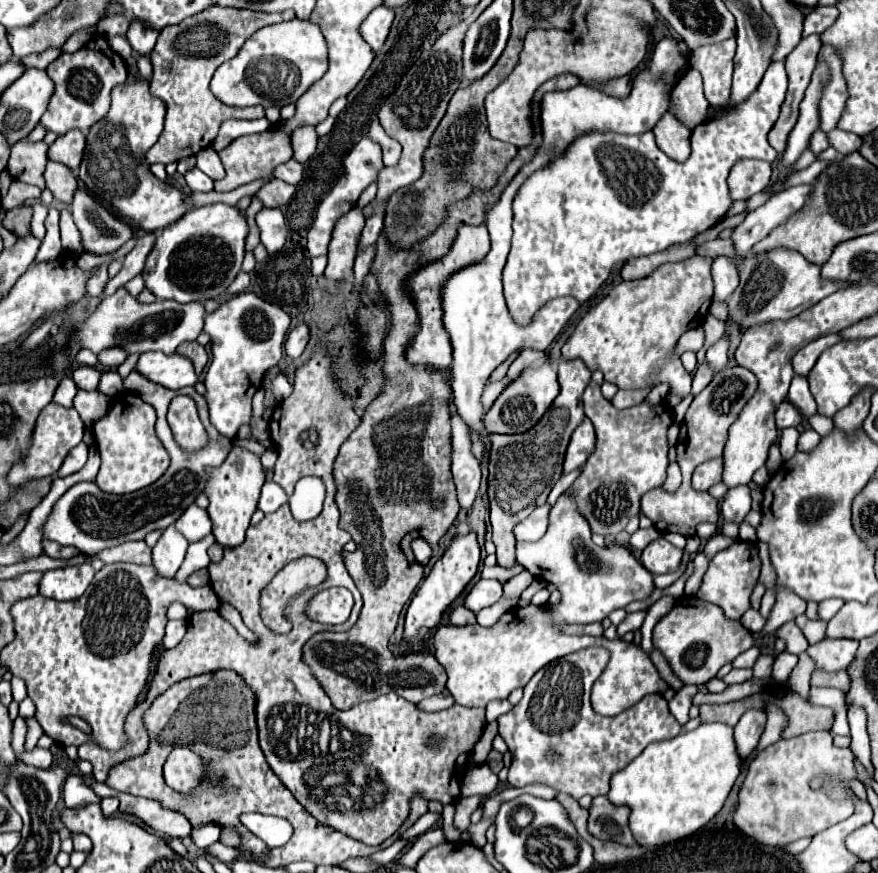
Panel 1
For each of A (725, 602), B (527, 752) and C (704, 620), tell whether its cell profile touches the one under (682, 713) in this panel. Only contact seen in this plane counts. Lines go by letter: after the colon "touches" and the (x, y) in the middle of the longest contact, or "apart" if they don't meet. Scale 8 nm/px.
A: apart
B: touches (673, 715)
C: touches (691, 684)

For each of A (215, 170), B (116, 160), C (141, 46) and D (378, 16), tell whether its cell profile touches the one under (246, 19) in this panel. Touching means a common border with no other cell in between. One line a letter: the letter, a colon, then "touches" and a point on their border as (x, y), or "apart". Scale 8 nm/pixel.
A: touches (202, 149)
B: touches (163, 119)
C: touches (154, 44)
D: apart

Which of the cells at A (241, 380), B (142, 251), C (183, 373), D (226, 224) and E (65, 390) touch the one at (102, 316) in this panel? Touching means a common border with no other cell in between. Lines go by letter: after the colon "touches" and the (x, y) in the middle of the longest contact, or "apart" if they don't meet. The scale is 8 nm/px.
A: touches (203, 322)
B: touches (114, 292)
C: touches (158, 351)
D: touches (178, 301)
E: apart

